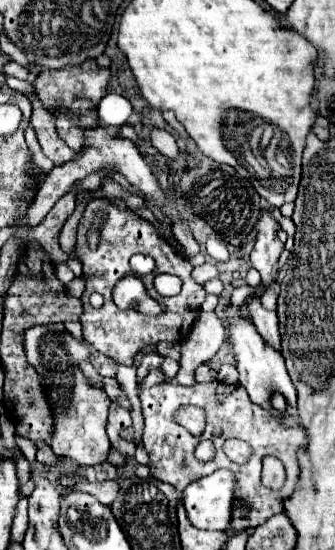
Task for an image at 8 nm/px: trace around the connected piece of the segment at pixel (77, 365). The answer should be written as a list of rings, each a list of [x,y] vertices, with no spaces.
[[[57,324],[33,326],[25,332],[25,354],[29,364],[37,370],[51,414],[53,414],[53,432],[51,432],[51,450],[57,456],[71,458],[83,466],[95,466],[107,460],[111,450],[105,424],[109,410],[109,396],[103,388],[89,384],[89,378],[81,370],[81,362],[89,360],[91,354],[87,344],[67,332],[67,328]]]

